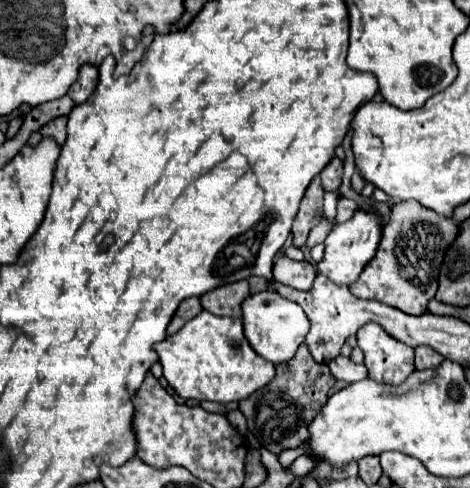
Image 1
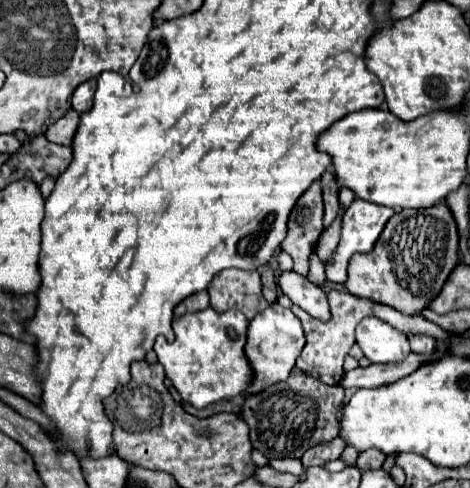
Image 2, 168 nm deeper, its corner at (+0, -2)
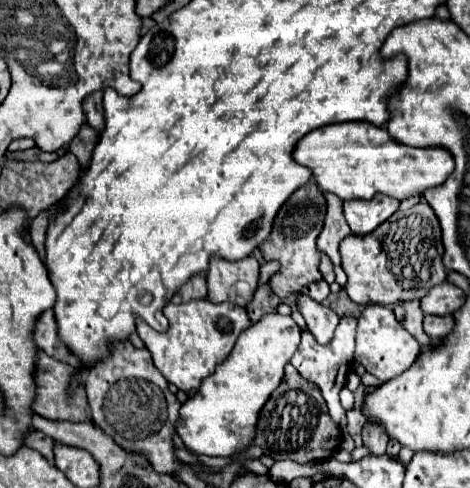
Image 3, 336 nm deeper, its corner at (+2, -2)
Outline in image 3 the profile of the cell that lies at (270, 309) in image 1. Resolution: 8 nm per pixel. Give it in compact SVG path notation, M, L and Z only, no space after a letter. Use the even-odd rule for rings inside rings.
M266 315L258 323L250 325L238 337L230 357L222 361L210 379L202 381L202 387L186 399L180 407L180 421L176 421L176 433L182 443L196 455L230 457L246 451L256 435L256 423L260 409L280 385L284 365L294 355L300 343L300 329L292 317Z

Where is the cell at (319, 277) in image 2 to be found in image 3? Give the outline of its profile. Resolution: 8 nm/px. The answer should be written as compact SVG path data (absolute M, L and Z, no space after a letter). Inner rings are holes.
M322 279L322 281L318 281L318 283L306 285L300 293L302 293L302 295L308 295L310 299L314 299L314 301L318 301L318 303L322 303L322 301L330 295L330 287L328 287L328 283Z

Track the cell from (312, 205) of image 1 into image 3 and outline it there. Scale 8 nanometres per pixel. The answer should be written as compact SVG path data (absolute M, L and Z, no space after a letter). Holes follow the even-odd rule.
M314 181L302 185L296 189L288 201L280 207L274 223L270 237L260 243L262 257L266 261L278 261L280 271L270 277L270 289L280 297L286 299L290 295L296 295L306 283L320 281L322 273L318 269L320 265L320 251L316 249L316 239L324 227L324 215L326 215L326 199L318 185Z

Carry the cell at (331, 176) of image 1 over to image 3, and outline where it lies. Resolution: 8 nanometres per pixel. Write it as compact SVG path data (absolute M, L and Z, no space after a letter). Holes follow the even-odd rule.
M326 195L328 213L324 221L324 229L318 237L318 249L330 257L334 265L340 265L340 251L338 243L350 233L350 227L342 213L342 201L336 195Z

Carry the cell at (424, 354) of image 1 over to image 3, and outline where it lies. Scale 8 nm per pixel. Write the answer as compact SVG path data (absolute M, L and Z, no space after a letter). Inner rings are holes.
M402 301L394 307L394 315L396 319L404 325L404 329L420 343L420 347L428 347L428 343L432 341L424 329L422 329L422 309L420 309L420 301Z

